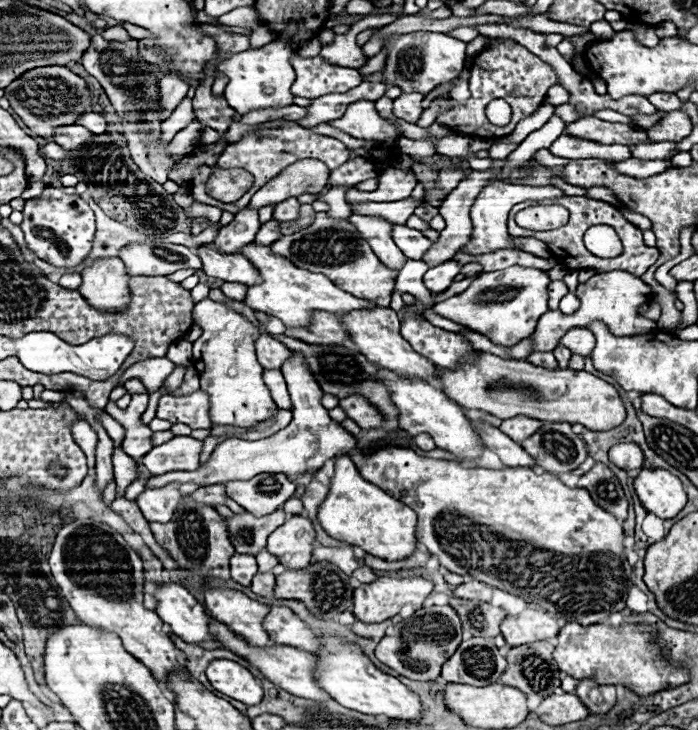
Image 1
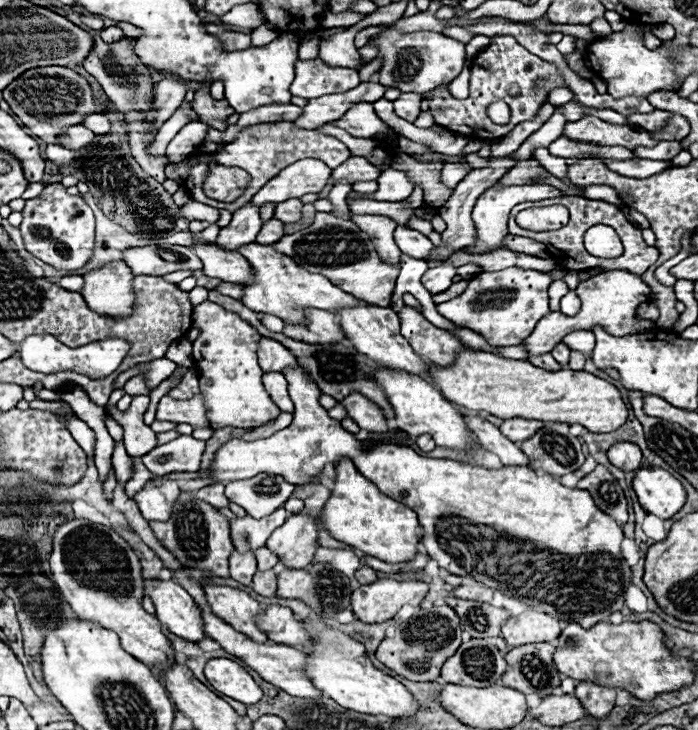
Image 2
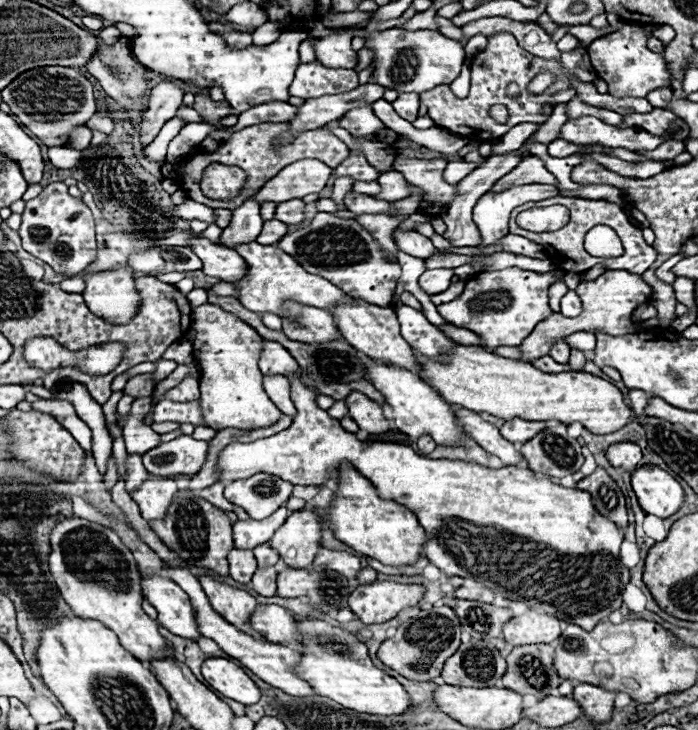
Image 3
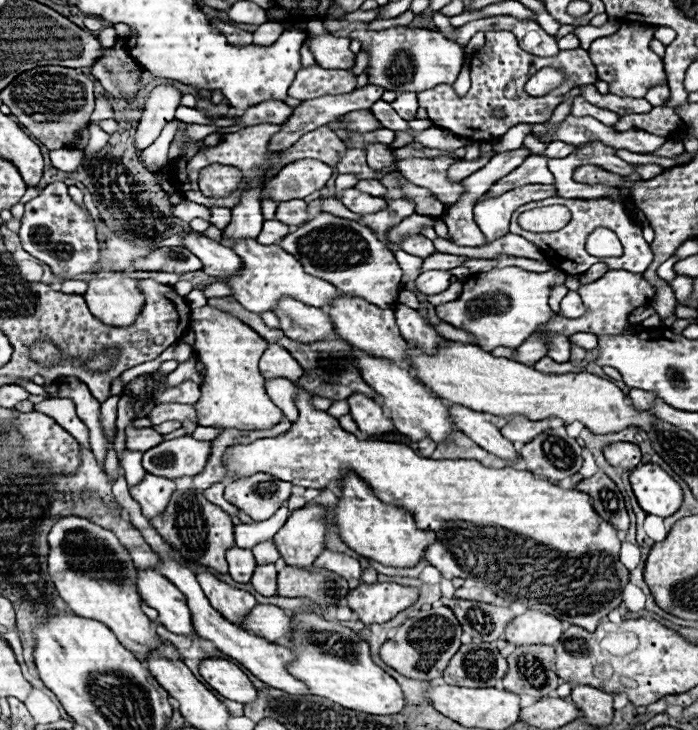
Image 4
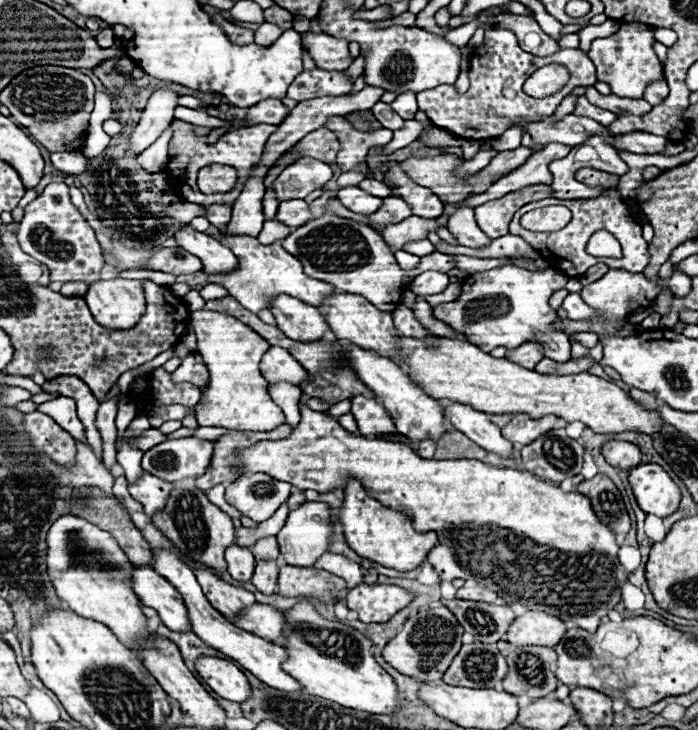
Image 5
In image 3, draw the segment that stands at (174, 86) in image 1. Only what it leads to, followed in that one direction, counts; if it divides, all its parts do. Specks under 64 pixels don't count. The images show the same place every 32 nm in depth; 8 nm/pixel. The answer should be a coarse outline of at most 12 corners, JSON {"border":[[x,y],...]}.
{"border":[[166,78],[152,88],[142,120],[150,144],[182,106],[184,90]]}

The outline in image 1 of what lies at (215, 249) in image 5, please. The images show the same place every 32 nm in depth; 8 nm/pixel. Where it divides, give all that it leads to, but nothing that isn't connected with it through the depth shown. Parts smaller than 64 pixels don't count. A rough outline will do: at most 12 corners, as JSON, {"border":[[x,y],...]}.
{"border":[[200,246],[208,276],[254,286],[262,282],[242,254],[222,254]]}

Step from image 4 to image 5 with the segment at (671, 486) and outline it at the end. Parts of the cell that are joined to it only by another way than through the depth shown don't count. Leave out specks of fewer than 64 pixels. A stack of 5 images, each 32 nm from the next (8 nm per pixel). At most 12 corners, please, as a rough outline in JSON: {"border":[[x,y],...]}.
{"border":[[658,464],[630,470],[628,482],[646,514],[678,510],[680,488]]}

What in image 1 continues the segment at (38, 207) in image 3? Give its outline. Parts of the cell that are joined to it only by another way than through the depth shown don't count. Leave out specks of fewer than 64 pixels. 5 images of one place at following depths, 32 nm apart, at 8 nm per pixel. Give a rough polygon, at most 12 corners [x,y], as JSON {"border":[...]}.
{"border":[[46,186],[26,200],[20,228],[52,266],[78,266],[94,212],[78,194]]}

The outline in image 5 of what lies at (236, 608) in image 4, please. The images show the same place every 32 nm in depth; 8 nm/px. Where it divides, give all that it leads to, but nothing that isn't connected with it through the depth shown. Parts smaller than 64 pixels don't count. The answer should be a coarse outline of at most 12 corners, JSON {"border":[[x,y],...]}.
{"border":[[206,570],[194,572],[210,604],[236,618],[256,604],[254,594],[222,582]]}

